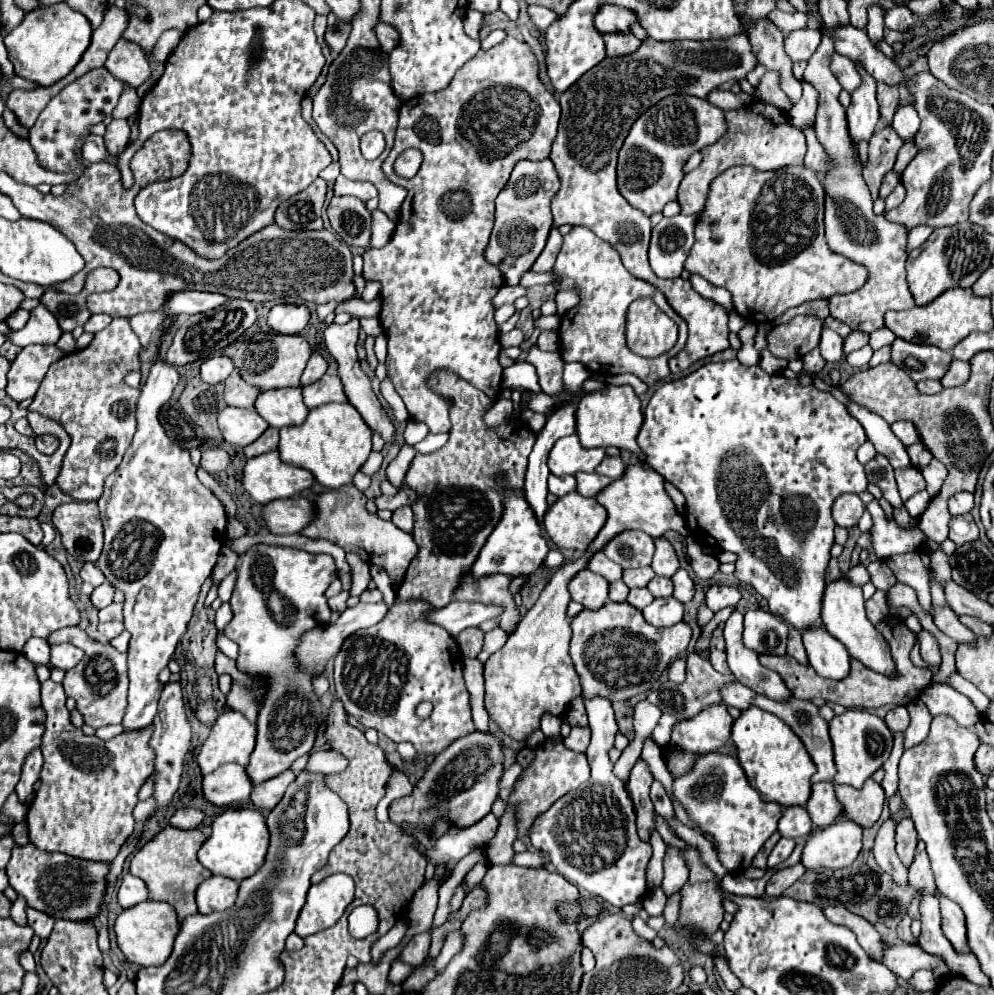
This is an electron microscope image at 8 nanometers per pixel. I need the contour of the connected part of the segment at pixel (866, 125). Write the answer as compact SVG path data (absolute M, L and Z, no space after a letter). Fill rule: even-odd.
M855 64L861 76L861 88L851 94L851 104L847 108L847 124L853 142L869 140L877 122L879 122L879 106L877 106L877 84L873 76L867 76L867 70L861 64Z

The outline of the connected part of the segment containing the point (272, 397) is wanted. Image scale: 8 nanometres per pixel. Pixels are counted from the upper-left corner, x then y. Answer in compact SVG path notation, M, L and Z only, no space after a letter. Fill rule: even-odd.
M279 388L261 392L255 402L255 410L273 428L283 428L275 422L291 422L293 426L303 424L309 412L303 404L301 388Z

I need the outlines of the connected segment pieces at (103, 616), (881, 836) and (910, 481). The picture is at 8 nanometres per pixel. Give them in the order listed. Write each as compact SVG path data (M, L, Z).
M109 604L107 608L99 610L99 620L101 620L101 622L121 620L121 604Z
M889 818L885 820L885 824L879 828L879 834L875 838L875 846L873 846L873 854L875 854L875 860L879 864L879 868L883 872L887 872L893 882L897 886L907 886L907 868L901 864L897 852L895 852L895 822Z
M917 468L895 470L895 480L897 480L897 488L899 488L899 494L901 494L903 502L907 498L911 498L915 492L925 488L925 480L923 480L923 476Z

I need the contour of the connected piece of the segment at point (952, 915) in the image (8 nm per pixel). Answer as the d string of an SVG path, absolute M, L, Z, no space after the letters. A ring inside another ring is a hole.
M939 896L941 902L941 928L943 934L949 938L957 952L969 952L967 936L965 936L965 916L963 910L949 900L947 896Z

